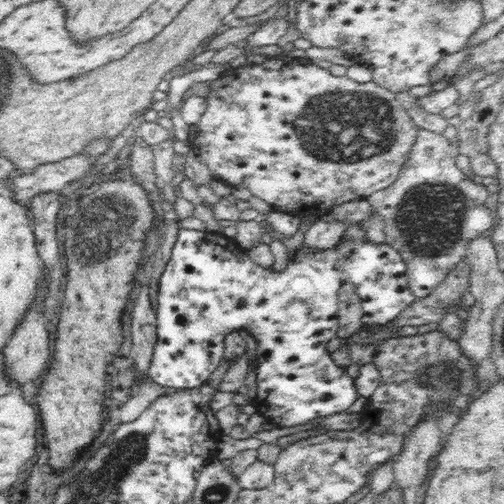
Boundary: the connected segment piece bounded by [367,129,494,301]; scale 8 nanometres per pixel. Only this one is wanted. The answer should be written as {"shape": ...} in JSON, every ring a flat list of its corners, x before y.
{"shape":[[418,129,412,148,409,150,406,162,401,168,399,177,392,186,384,191,373,193,367,198,377,213,384,219,386,244,389,244,407,264,405,272,411,293,418,301,434,292,434,288,443,282,446,274,465,258,465,250,469,241,481,234,489,234,494,219,491,211,484,206,484,201,490,193,486,186,474,183,458,166,459,150,446,137,431,130]]}

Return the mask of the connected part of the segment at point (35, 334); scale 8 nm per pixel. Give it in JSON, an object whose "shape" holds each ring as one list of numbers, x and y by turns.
{"shape":[[42,277,39,281,38,288,36,288,34,302,29,306,28,312,24,314,24,318,18,324,14,334,10,336,12,340,6,342,6,346,3,348,2,353,4,366,6,366,6,378,18,382,20,386,26,384,26,382,30,382,30,380,36,380,40,376,40,372,44,370,48,358,50,358,50,352,48,352,50,340,48,340,48,330,44,328,44,322,46,322,44,310,46,310,47,298,50,296,48,286,48,280]]}

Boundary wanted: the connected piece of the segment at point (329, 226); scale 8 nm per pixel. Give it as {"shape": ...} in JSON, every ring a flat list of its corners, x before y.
{"shape":[[320,221,312,223,304,235,303,244,312,250,327,250,341,242,347,228,354,223]]}

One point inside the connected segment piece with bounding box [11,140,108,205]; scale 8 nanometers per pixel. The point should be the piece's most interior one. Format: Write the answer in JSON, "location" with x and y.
{"location":[51,177]}

